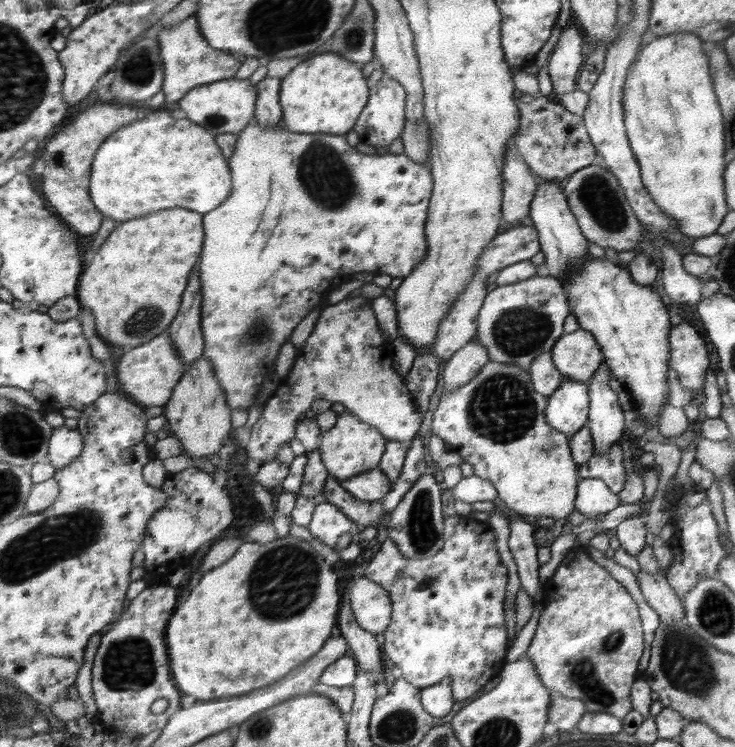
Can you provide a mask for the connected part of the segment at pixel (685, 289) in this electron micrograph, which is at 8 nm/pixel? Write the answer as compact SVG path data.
M665 242L659 253L662 254L662 284L666 293L672 302L682 304L687 312L693 312L702 298L704 279L688 274L683 267L683 255L679 255L670 243Z

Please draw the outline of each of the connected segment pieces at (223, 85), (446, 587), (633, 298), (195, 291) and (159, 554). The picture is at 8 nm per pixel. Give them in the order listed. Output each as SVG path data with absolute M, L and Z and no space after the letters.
M226 79L224 82L218 81L212 86L197 86L179 104L187 113L188 119L194 121L198 126L206 127L215 136L228 134L228 132L242 132L255 113L256 87L254 84L250 84L249 79Z
M454 515L448 517L446 520L446 528L444 534L446 535L446 544L443 549L434 557L424 559L410 559L399 550L398 543L394 540L386 539L382 544L368 567L364 572L364 577L371 580L371 582L378 583L380 587L388 591L391 597L391 606L394 612L391 613L391 624L383 632L385 641L382 645L382 655L384 658L390 659L394 665L398 665L402 669L403 678L408 682L413 683L421 690L438 685L440 681L451 678L451 690L455 693L455 699L466 700L470 698L476 690L482 688L482 684L490 683L494 680L494 676L498 676L506 664L506 638L508 638L508 630L506 630L506 616L504 616L504 596L506 596L506 584L508 584L508 572L506 566L500 566L500 556L496 552L496 538L492 538L493 528L490 528L490 523L487 521L479 521L469 515Z
M542 179L531 202L531 218L534 228L540 233L541 251L545 254L544 266L548 274L564 284L570 300L571 314L578 318L581 330L590 331L603 353L603 364L596 370L595 377L587 383L590 390L590 420L587 425L592 434L595 454L604 454L622 436L624 412L618 404L618 397L610 389L610 368L616 381L623 384L635 402L638 414L643 420L656 422L660 411L667 404L669 386L666 386L668 360L671 360L671 348L668 348L670 320L668 310L660 302L660 296L650 290L648 285L636 283L631 271L621 263L608 259L588 261L588 239L576 224L567 195L552 181Z
M198 267L191 276L192 284L189 285L184 306L176 321L172 324L170 333L178 347L179 354L183 356L187 369L192 369L196 360L203 357L203 349L206 348L203 339L203 292L202 281Z
M195 466L180 474L170 474L161 489L170 494L170 502L151 520L148 538L143 544L146 569L143 580L150 587L169 585L170 578L180 568L194 561L196 550L204 542L210 543L234 520L228 492L210 478L210 473Z

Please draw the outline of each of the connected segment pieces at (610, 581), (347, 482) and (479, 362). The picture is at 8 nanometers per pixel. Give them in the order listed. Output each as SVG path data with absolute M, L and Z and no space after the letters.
M576 545L562 559L558 568L554 572L554 576L550 578L545 586L545 603L546 609L538 619L538 625L535 635L526 650L525 654L530 655L530 659L535 665L540 666L540 678L544 678L544 682L548 682L548 686L552 686L553 698L568 697L581 700L586 707L587 712L597 713L606 712L616 715L623 719L632 709L633 703L631 698L631 690L634 688L634 680L636 680L636 668L638 668L638 660L642 656L644 650L644 633L639 617L638 603L633 594L627 591L620 582L616 581L616 574L612 574L612 570L608 570L608 566L600 566L597 557L592 558L592 552L589 554L590 545Z
M376 467L356 477L339 480L340 486L361 501L380 501L391 492L392 482L388 474Z
M478 341L464 346L458 353L455 353L451 360L445 362L442 370L444 393L471 382L472 378L475 378L476 374L488 365L488 362L491 362L488 355L488 351Z

